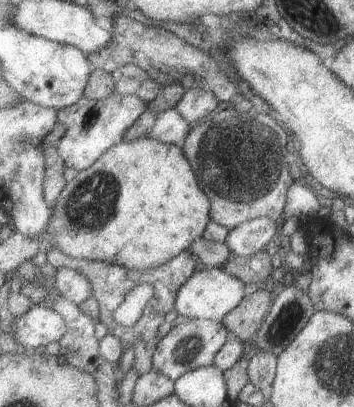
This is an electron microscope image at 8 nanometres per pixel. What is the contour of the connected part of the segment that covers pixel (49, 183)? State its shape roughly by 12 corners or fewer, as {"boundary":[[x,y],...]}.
{"boundary":[[59,123],[44,140],[46,201],[53,209],[68,183],[58,149],[65,136]]}

